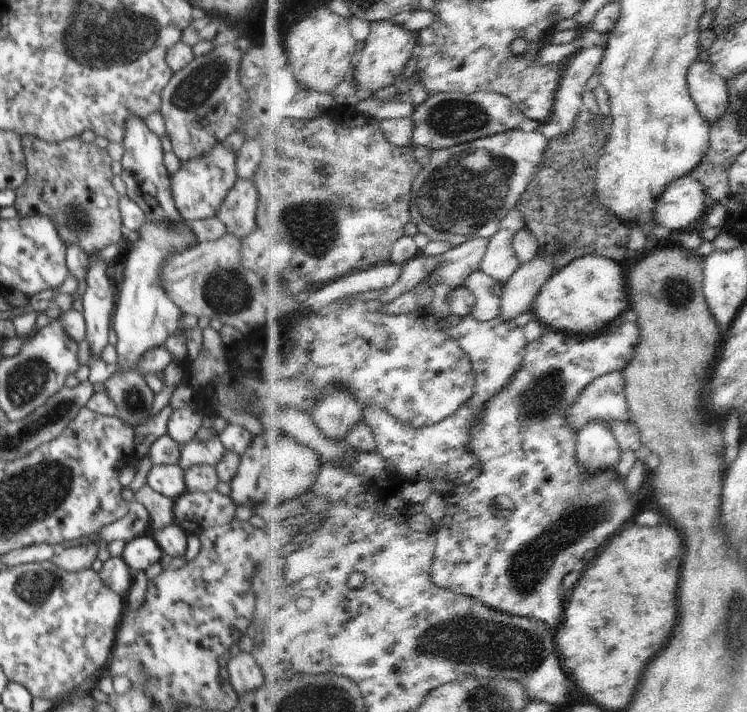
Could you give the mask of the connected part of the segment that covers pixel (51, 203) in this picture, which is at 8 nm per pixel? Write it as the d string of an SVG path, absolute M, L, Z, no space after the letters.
M34 136L22 138L28 176L15 190L13 204L18 216L48 216L66 246L76 244L89 255L106 246L125 247L122 236L120 195L112 185L112 162L106 149L95 143L82 142L80 137L47 143Z

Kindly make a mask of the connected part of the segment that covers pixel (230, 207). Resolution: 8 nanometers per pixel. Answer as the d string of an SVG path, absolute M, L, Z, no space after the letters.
M236 179L216 214L228 234L234 234L238 240L244 240L245 236L257 229L258 199L258 191L251 180Z

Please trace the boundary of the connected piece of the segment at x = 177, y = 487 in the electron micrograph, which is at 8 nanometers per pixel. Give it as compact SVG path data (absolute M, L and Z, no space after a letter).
M180 465L152 466L146 478L152 490L175 499L187 490L184 473Z

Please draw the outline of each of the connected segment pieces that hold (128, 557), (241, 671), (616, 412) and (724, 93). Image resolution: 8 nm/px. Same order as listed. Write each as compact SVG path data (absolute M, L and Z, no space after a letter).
M140 534L126 542L121 557L134 572L137 572L145 571L148 566L159 562L163 556L164 553L152 536Z
M241 650L237 656L229 658L227 669L232 688L238 695L252 692L268 681L251 653L244 650Z
M608 373L594 380L568 410L568 420L578 434L594 420L604 420L610 428L614 421L631 422L625 373Z
M698 61L690 70L689 85L692 98L713 127L726 114L730 104L727 81L711 69L709 62Z

